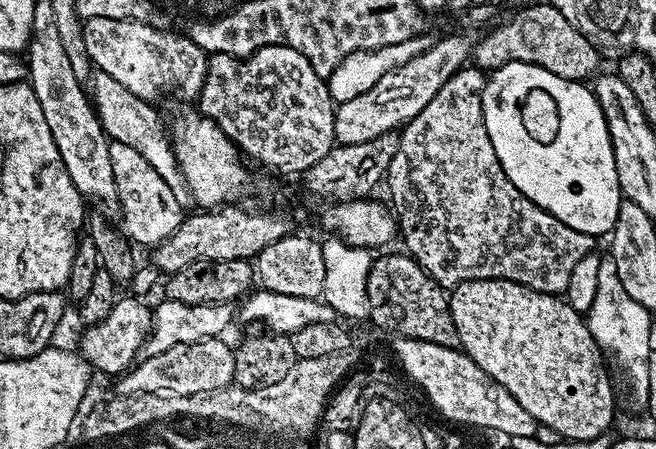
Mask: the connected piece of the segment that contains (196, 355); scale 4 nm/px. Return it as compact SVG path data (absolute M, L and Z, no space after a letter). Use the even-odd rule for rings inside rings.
M213 338L198 343L179 343L161 354L143 357L115 381L115 393L119 396L134 396L140 392L164 393L179 397L225 388L233 383L236 375L236 354L224 342Z

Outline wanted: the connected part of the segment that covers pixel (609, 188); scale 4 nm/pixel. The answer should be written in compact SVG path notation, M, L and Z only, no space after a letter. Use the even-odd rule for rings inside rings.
M510 62L487 77L482 110L486 134L490 134L490 142L494 142L494 154L498 154L498 162L506 178L510 178L510 182L514 182L526 198L533 200L543 212L554 214L554 218L566 222L566 226L582 234L599 238L611 233L618 218L622 193L610 130L606 126L602 106L598 106L596 96L587 83L558 78L558 74L542 70L542 66Z

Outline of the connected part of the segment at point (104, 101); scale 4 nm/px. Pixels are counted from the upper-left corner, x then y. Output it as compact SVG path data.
M99 70L93 71L90 77L90 99L109 141L126 142L126 146L138 150L138 154L142 154L142 158L146 158L146 162L150 162L150 166L162 174L166 186L174 190L174 198L178 198L180 205L187 205L190 200L188 187L172 149L169 129L160 122L159 114L152 109L155 107L149 101L138 98L138 94L130 94L122 82Z

